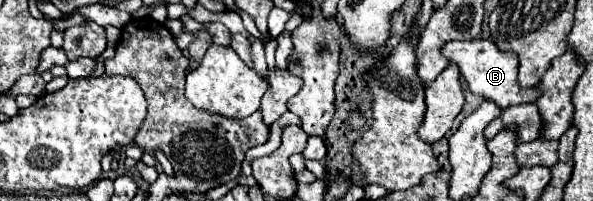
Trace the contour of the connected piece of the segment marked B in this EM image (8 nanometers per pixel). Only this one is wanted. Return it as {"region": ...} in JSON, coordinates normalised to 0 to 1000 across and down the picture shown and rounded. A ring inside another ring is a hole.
{"region":[[[796,194],[796,204],[759,204],[745,234],[745,274],[772,323],[779,383],[786,393],[796,463],[813,473],[816,493],[833,502],[843,542],[860,522],[897,512],[907,483],[907,433],[877,433],[874,423],[874,274],[850,264],[836,244],[826,194]]]}

